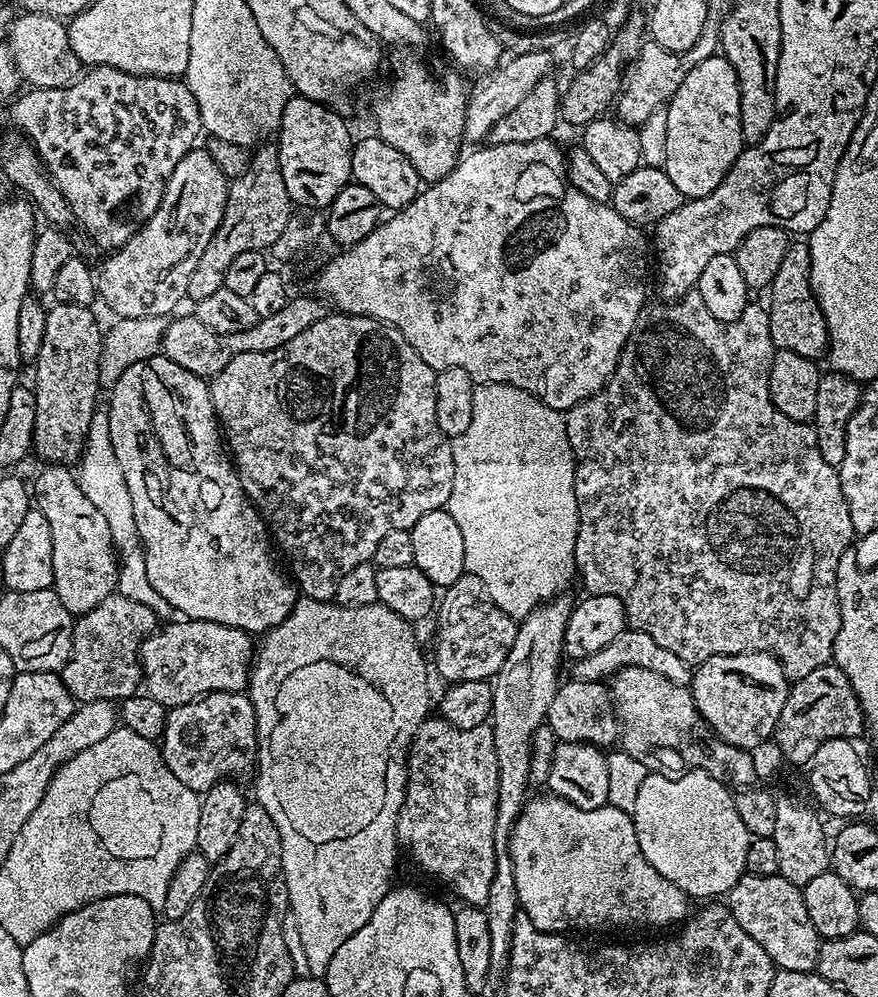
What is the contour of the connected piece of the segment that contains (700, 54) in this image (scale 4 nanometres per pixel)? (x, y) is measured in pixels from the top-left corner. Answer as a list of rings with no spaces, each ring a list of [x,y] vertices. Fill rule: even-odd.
[[[710,22],[702,30],[702,38],[690,46],[685,52],[665,52],[662,46],[651,42],[639,45],[638,51],[631,57],[630,63],[624,69],[621,78],[620,91],[614,103],[614,112],[623,123],[639,126],[654,114],[654,110],[667,105],[672,95],[682,86],[682,78],[698,66],[698,62],[706,62],[706,58],[717,55],[720,47],[720,30],[715,23]]]

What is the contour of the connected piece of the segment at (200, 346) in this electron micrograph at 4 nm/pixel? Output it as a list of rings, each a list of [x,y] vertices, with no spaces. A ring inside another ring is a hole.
[[[293,295],[286,302],[286,306],[282,306],[282,310],[278,310],[278,314],[270,314],[270,318],[259,318],[254,326],[250,326],[250,330],[242,330],[238,334],[218,334],[214,330],[202,326],[202,322],[198,322],[195,314],[180,316],[177,320],[169,319],[168,329],[165,330],[160,343],[162,355],[170,358],[170,362],[178,362],[178,366],[182,366],[182,370],[190,370],[190,374],[205,378],[214,377],[222,370],[226,370],[230,358],[247,352],[278,350],[278,346],[286,346],[286,342],[290,342],[290,338],[302,334],[302,330],[310,330],[310,326],[314,326],[314,322],[329,316],[329,305],[319,295],[311,295]]]

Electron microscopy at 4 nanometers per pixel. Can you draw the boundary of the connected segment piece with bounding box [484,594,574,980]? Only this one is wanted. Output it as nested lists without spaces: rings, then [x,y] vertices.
[[[561,594],[541,604],[529,616],[519,621],[514,646],[510,646],[506,662],[502,662],[491,681],[490,723],[494,734],[494,754],[498,754],[498,818],[494,826],[495,874],[484,909],[490,927],[490,972],[494,980],[501,979],[507,971],[513,923],[520,912],[517,886],[514,885],[513,863],[510,862],[508,850],[508,836],[530,796],[528,779],[532,735],[547,721],[550,702],[554,702],[554,694],[562,680],[562,676],[559,676],[560,660],[565,659],[566,622],[570,622],[573,607],[574,600],[571,600],[568,594]]]

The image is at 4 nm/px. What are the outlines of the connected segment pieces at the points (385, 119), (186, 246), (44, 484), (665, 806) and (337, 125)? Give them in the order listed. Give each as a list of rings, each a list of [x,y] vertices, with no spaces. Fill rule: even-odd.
[[[411,51],[392,53],[392,81],[384,101],[376,108],[375,135],[390,142],[394,150],[402,150],[425,185],[436,184],[460,161],[469,93],[464,92],[464,84],[456,76],[439,80],[418,57],[411,56]]]
[[[204,146],[190,149],[182,162],[174,166],[174,174],[170,174],[166,182],[166,190],[160,203],[160,212],[163,214],[149,218],[139,232],[130,237],[121,248],[105,255],[108,257],[105,258],[104,265],[98,268],[99,299],[105,300],[114,311],[121,311],[124,316],[141,315],[139,288],[144,284],[144,272],[138,265],[132,264],[132,260],[144,259],[148,260],[152,268],[172,268],[165,274],[164,280],[157,282],[156,288],[149,290],[149,298],[164,300],[168,308],[174,307],[180,299],[183,301],[186,296],[186,281],[194,266],[198,266],[198,258],[202,258],[204,244],[214,238],[214,230],[218,230],[224,217],[229,183],[230,180],[224,176],[218,163]],[[172,212],[200,212],[200,232],[192,229],[190,221],[176,220]]]
[[[62,464],[44,466],[36,476],[34,492],[35,507],[42,514],[46,514],[46,522],[50,522],[50,534],[54,538],[54,582],[51,587],[58,594],[58,598],[62,598],[62,606],[66,606],[66,610],[77,618],[94,609],[102,598],[116,592],[118,553],[110,538],[106,518],[102,518],[102,513],[86,499],[86,494],[82,494],[82,486],[78,486],[76,473],[71,467]]]
[[[682,772],[675,778],[669,778],[664,774],[648,774],[645,777],[645,780],[636,788],[636,797],[632,800],[630,811],[634,830],[638,834],[638,846],[642,846],[642,854],[646,854],[646,862],[650,862],[650,866],[654,866],[654,870],[658,870],[658,874],[662,874],[662,878],[674,882],[674,886],[678,886],[690,898],[696,899],[697,896],[700,902],[708,902],[713,898],[727,897],[728,891],[740,881],[741,876],[745,875],[746,850],[750,839],[746,826],[742,826],[742,818],[738,818],[738,810],[734,810],[733,789],[705,772]]]
[[[294,94],[284,104],[280,127],[278,129],[278,147],[280,149],[280,165],[282,179],[286,182],[286,190],[290,194],[293,205],[304,210],[326,210],[338,198],[338,194],[352,180],[352,145],[354,135],[348,129],[345,117],[305,96]]]

